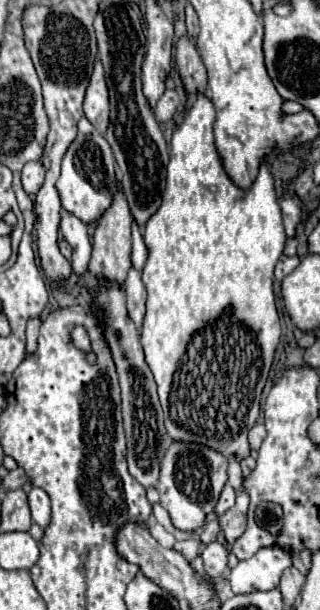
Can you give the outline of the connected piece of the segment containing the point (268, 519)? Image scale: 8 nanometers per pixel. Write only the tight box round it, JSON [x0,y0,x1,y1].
[256,502,284,536]

